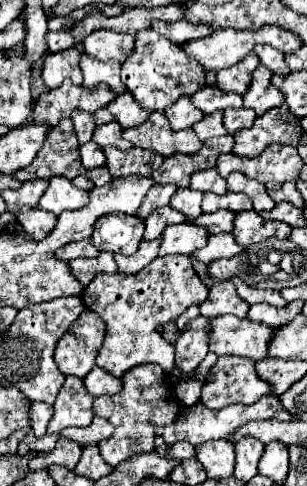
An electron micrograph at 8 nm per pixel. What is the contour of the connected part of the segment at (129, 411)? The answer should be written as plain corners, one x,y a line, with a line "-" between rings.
137,365
133,369
129,369
123,375
123,391
117,395
101,395
95,397
93,403
93,413
97,417
105,417
107,421
113,423
115,433
101,441
99,451
105,463
109,463
111,467
117,467
121,461
127,461
129,457
137,455
137,453
153,453
155,445
155,431
153,427
159,423
155,421
157,417
163,417
163,425
173,423
175,415
177,415
177,407
179,399
173,391
173,385
169,381
169,377
165,377
165,371
159,365

